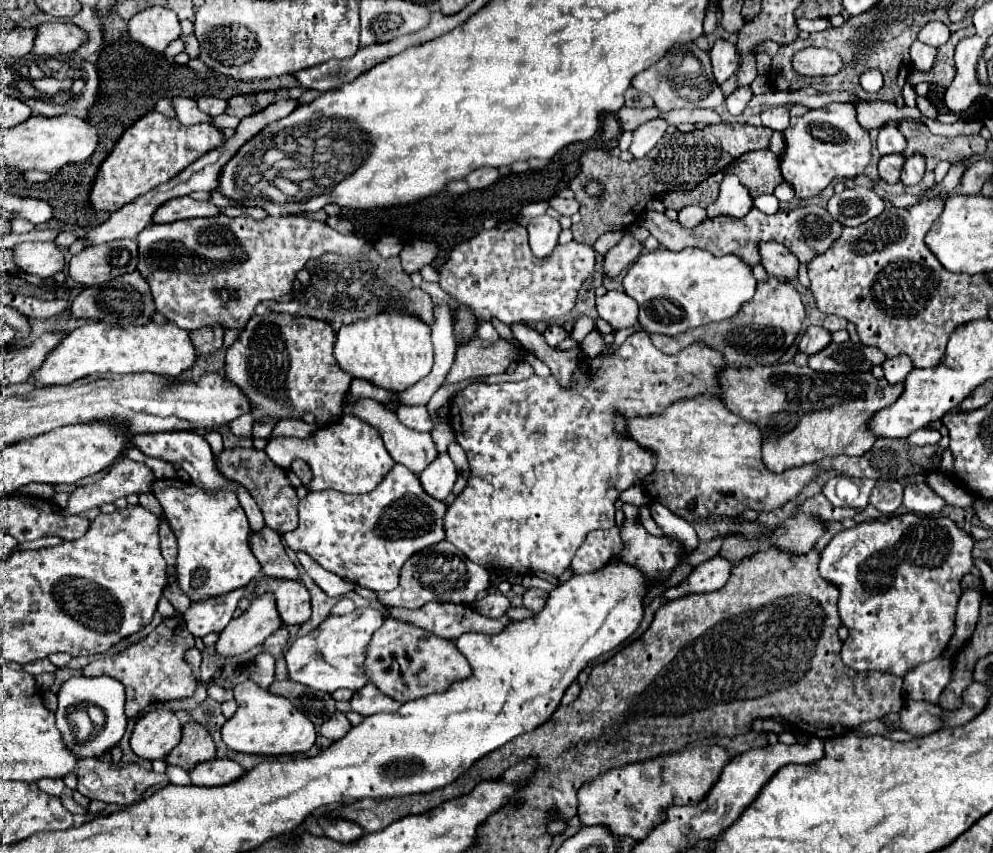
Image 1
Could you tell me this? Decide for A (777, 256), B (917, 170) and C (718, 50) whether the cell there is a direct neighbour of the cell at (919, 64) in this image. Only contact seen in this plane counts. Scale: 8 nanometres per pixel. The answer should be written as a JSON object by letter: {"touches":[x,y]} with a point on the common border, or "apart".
{"A":"apart","B":"apart","C":"apart"}

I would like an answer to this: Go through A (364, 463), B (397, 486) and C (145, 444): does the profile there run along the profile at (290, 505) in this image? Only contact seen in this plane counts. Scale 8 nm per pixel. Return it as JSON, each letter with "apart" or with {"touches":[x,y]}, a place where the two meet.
{"A":{"touches":[272,461]},"B":{"touches":[298,520]},"C":{"touches":[216,467]}}

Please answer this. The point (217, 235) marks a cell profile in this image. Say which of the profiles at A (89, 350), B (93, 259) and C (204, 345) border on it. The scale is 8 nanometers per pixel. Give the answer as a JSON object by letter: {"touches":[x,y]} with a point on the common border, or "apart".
{"A":{"touches":[178,325]},"B":{"touches":[138,253]},"C":{"touches":[210,324]}}

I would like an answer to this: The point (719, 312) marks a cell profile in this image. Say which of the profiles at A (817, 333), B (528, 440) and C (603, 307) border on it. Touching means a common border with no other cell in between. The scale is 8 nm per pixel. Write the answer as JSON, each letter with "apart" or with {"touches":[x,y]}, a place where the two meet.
{"A":"apart","B":{"touches":[645,331]},"C":{"touches":[637,305]}}

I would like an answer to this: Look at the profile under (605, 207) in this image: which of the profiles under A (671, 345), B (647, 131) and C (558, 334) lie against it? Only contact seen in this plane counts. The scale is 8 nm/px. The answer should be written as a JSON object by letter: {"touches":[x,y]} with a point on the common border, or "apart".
{"A":"apart","B":{"touches":[651,150]},"C":"apart"}

